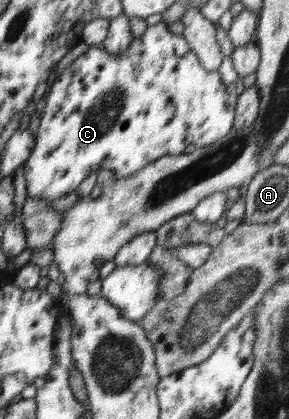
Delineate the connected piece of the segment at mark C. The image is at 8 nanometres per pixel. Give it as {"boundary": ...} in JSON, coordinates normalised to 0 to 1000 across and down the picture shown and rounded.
{"boundary":[[[557,50],[536,62],[512,62],[509,72],[488,86],[464,88],[460,100],[419,134],[384,134],[360,115],[346,110],[315,110],[308,119],[287,126],[287,134],[256,143],[239,160],[218,167],[201,191],[176,203],[159,251],[145,260],[138,301],[125,313],[125,341],[111,353],[100,377],[83,387],[83,420],[90,434],[93,468],[100,473],[149,477],[197,477],[263,453],[266,444],[301,425],[315,411],[346,406],[388,406],[401,411],[401,425],[453,420],[481,403],[509,396],[519,387],[536,387],[547,377],[595,368],[612,372],[633,368],[633,358],[671,344],[678,353],[723,348],[772,329],[803,305],[813,277],[813,251],[824,234],[813,220],[789,224],[785,203],[761,186],[754,169],[723,169],[702,162],[689,136],[654,115],[633,84],[606,84],[585,74],[585,60]]]}

